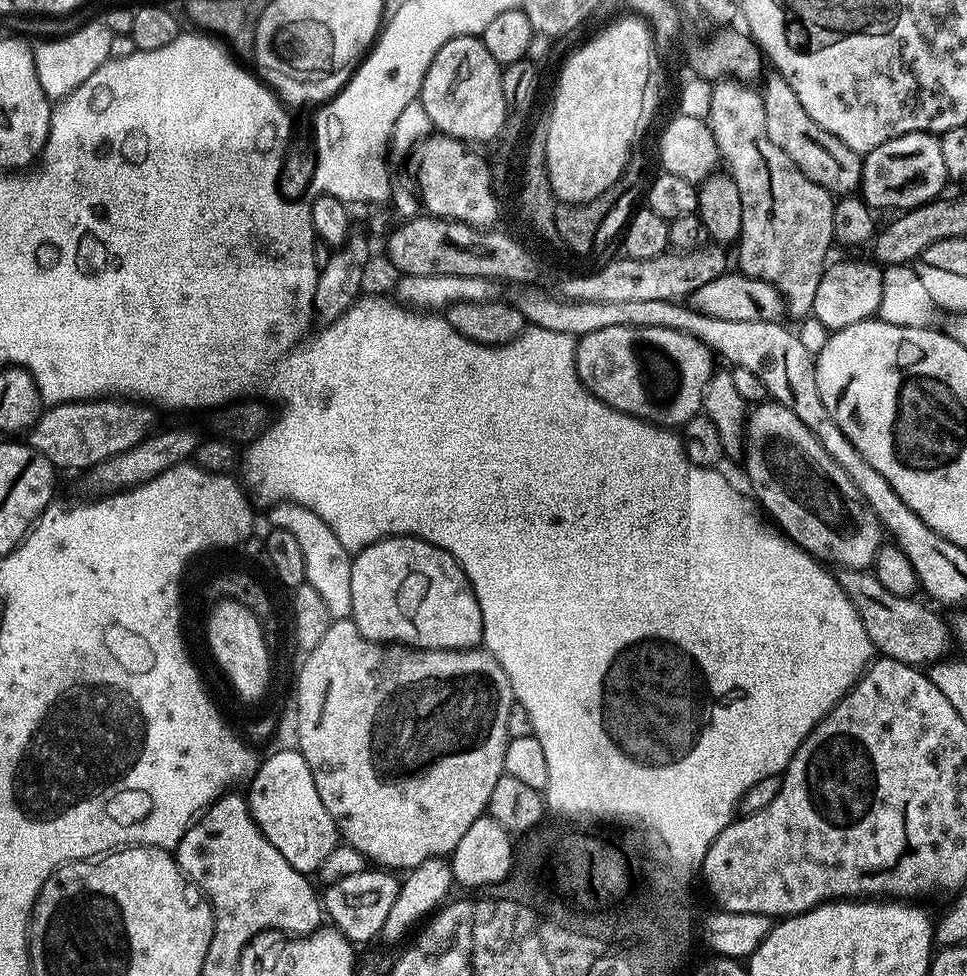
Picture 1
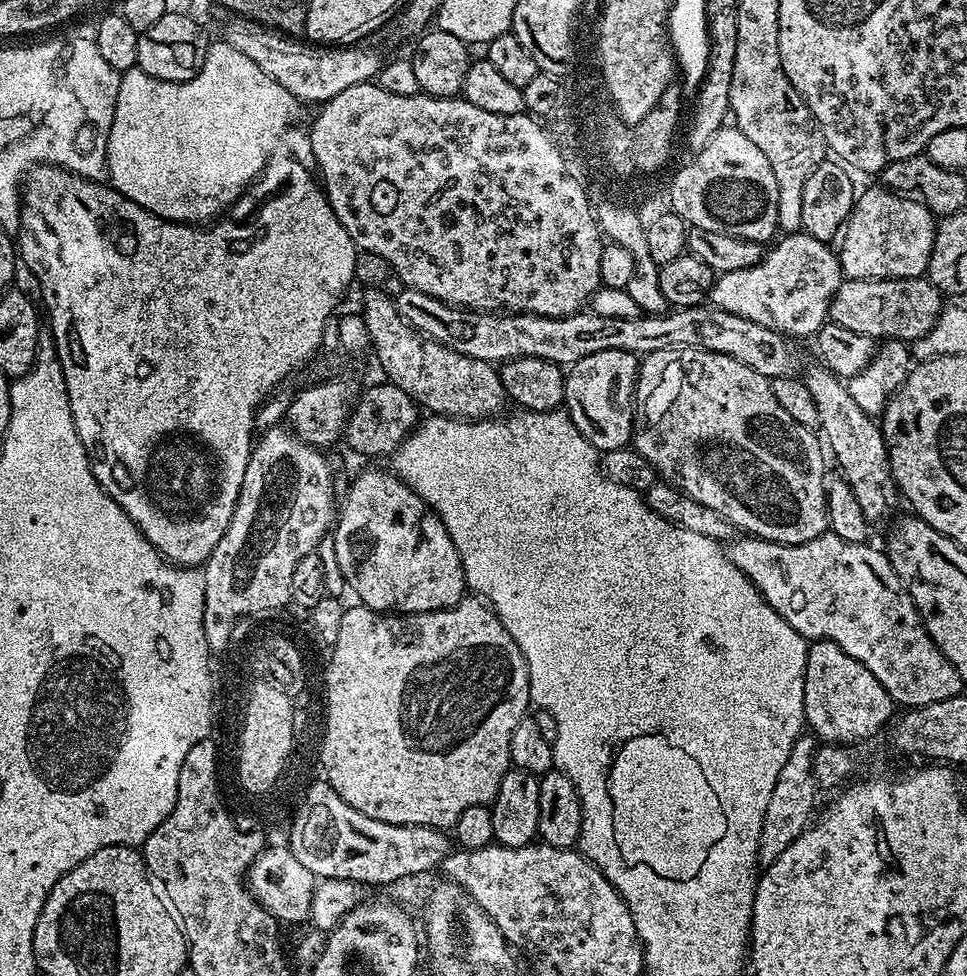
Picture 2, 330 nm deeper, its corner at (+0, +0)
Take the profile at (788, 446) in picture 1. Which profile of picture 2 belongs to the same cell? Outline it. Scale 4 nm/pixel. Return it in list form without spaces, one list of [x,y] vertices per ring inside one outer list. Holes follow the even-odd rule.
[[[697,348],[658,350],[643,357],[636,377],[636,391],[643,396],[644,392],[648,393],[645,394],[644,401],[642,401],[642,396],[635,409],[630,444],[638,454],[642,454],[642,458],[646,458],[646,462],[650,462],[650,466],[654,466],[659,479],[679,488],[681,492],[694,498],[694,502],[702,502],[702,506],[710,506],[710,510],[718,510],[718,514],[722,514],[722,518],[726,518],[732,523],[733,529],[740,531],[741,528],[741,533],[762,540],[772,540],[775,544],[801,544],[810,542],[828,532],[828,511],[826,510],[828,486],[826,475],[824,476],[825,449],[813,429],[798,426],[798,422],[794,422],[794,418],[790,418],[790,414],[786,414],[786,410],[782,410],[782,406],[778,406],[778,402],[774,399],[772,382],[762,374],[758,374],[758,370],[750,370],[750,366],[742,366],[742,362],[734,362],[734,358],[730,358],[726,354],[714,354]]]

